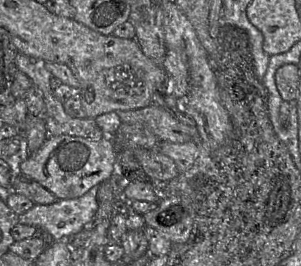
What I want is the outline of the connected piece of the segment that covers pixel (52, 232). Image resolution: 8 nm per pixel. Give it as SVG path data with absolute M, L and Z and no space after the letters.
M99 186L74 199L58 199L47 205L35 204L18 216L18 222L30 225L54 241L66 240L70 235L89 228L98 209Z

